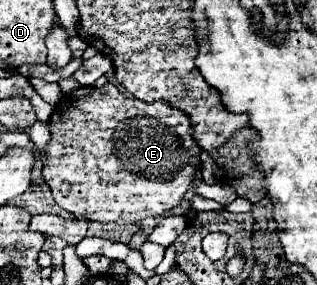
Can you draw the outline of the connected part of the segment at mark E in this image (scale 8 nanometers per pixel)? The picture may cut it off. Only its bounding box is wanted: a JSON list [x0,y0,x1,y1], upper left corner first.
[44,83,200,225]

